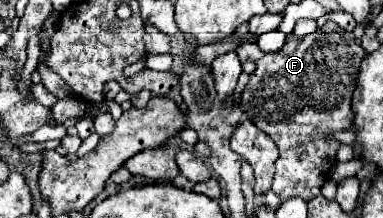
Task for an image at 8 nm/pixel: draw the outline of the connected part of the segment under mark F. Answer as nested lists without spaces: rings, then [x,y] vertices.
[[[329,21],[305,37],[289,33],[287,43],[279,51],[267,53],[257,61],[257,69],[251,73],[241,101],[243,109],[247,109],[247,117],[255,121],[279,149],[271,189],[281,201],[291,197],[311,201],[321,195],[321,187],[331,177],[339,149],[339,143],[329,139],[329,133],[351,129],[351,95],[363,57],[365,49],[355,41],[353,33]]]

